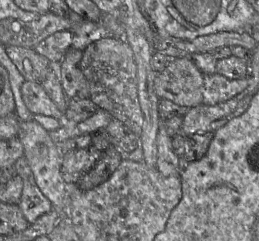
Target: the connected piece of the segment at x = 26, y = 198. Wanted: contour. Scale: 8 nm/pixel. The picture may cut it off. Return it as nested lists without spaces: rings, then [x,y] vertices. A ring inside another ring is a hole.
[[[28,169],[17,173],[23,174],[23,189],[18,206],[29,224],[32,224],[41,215],[51,211],[53,206],[40,191]]]

